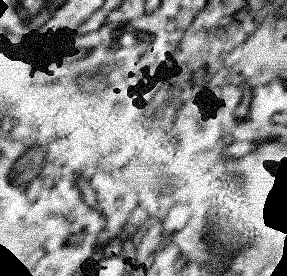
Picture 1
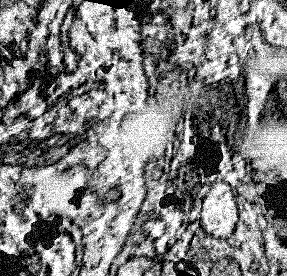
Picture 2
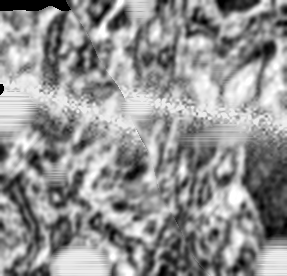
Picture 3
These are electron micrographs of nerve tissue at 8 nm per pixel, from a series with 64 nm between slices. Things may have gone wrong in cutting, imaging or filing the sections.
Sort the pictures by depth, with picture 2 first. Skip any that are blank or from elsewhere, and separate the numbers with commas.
2, 1, 3

